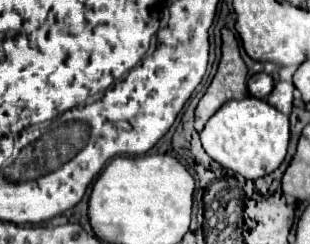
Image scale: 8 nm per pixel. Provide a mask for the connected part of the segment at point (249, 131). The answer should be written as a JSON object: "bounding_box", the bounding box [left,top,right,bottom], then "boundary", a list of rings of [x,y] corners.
{"bounding_box":[200,96,288,180],"boundary":[[[254,96],[226,102],[226,106],[222,106],[222,110],[218,110],[218,114],[214,114],[200,132],[202,146],[210,158],[250,180],[262,178],[282,164],[288,138],[288,116],[274,110],[266,100],[258,100]]]}

